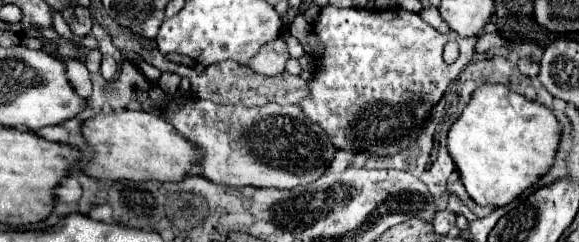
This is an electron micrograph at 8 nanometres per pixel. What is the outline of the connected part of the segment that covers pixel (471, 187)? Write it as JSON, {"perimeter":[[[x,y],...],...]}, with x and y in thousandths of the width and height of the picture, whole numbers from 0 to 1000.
{"perimeter":[[[836,347],[819,388],[812,430],[801,446],[794,488],[781,512],[774,545],[774,620],[788,669],[794,736],[815,810],[815,826],[829,851],[874,851],[888,835],[905,785],[922,769],[929,736],[936,736],[957,678],[957,645],[964,628],[971,529],[950,446],[908,413],[902,388],[881,372],[867,347]]]}

